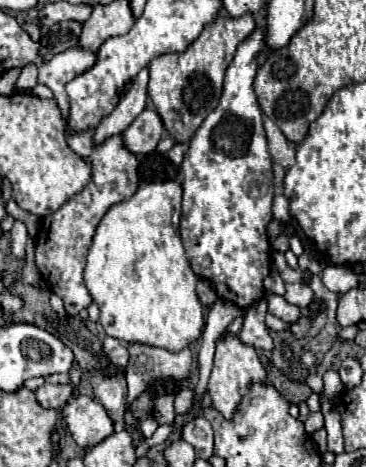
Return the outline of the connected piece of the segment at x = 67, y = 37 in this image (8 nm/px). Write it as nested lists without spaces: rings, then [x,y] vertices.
[[[65,20],[53,24],[41,34],[41,54],[59,54],[67,48],[75,48],[81,34],[81,22]]]

